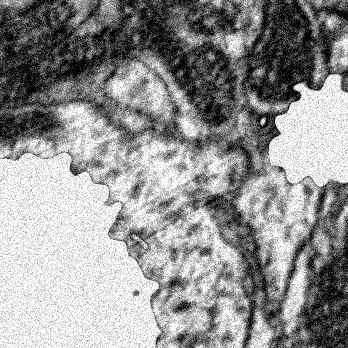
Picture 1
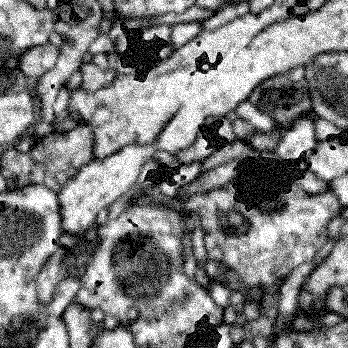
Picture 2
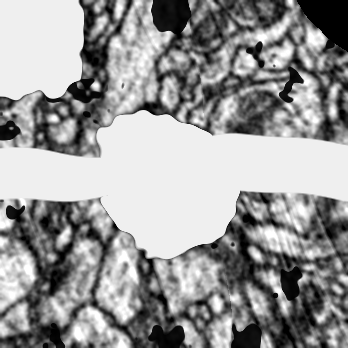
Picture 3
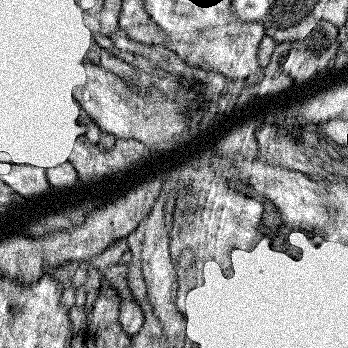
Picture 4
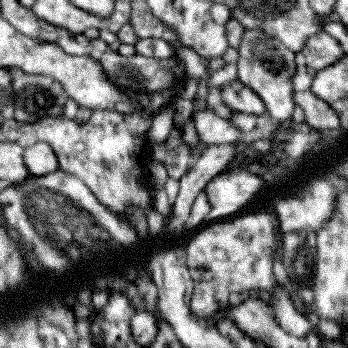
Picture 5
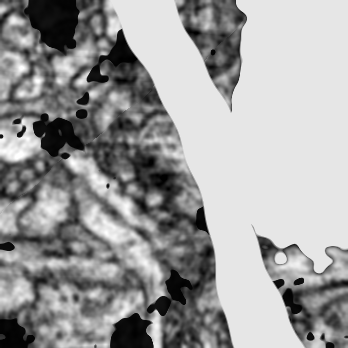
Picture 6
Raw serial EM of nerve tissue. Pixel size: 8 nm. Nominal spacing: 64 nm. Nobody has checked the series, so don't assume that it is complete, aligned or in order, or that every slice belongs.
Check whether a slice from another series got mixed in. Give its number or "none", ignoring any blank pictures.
1

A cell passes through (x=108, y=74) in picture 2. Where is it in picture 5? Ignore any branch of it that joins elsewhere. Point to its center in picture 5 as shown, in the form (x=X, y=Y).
(x=212, y=130)

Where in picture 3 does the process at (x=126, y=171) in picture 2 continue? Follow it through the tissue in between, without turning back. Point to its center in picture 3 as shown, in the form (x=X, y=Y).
(x=117, y=283)

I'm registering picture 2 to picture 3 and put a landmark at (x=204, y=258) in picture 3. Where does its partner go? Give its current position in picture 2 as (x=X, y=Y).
(x=122, y=284)

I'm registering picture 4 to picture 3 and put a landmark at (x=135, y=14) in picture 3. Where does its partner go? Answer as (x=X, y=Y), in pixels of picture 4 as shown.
(x=113, y=84)

